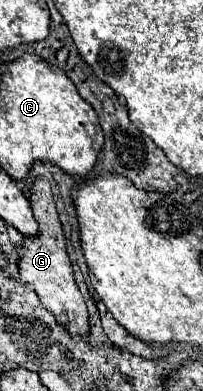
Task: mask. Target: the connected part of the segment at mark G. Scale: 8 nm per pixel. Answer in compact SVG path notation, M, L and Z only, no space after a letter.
M37 177L33 181L31 193L29 193L29 201L31 201L31 209L33 215L39 223L39 233L35 237L23 237L21 241L21 249L19 249L19 277L31 285L31 289L39 295L43 307L47 307L55 319L63 325L67 325L71 335L87 335L87 327L89 327L89 315L87 315L87 307L83 301L83 295L75 283L73 277L73 269L71 269L71 261L67 255L67 245L65 245L65 235L63 235L63 227L59 223L57 217L57 209L51 197L51 183L45 177Z

